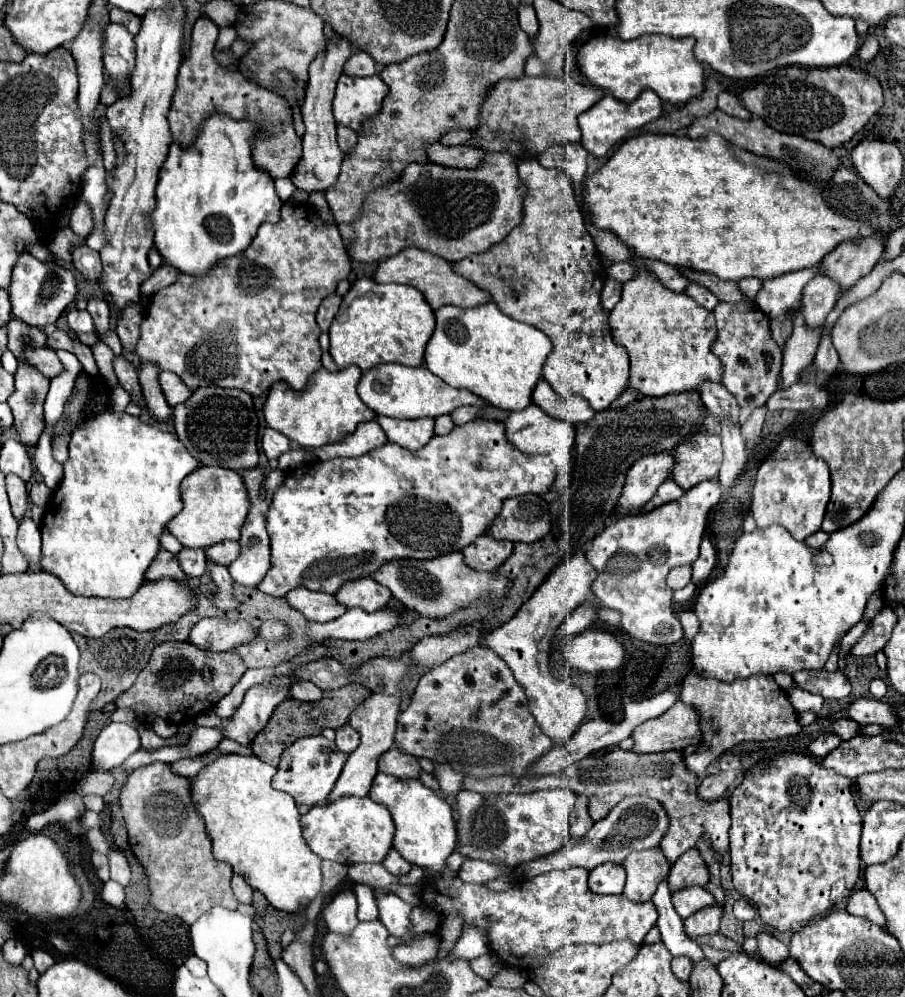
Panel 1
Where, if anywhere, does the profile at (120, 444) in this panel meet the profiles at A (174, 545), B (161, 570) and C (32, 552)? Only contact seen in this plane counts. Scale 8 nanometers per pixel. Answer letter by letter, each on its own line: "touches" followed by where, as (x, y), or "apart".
A: touches (159, 538)
B: touches (151, 563)
C: touches (41, 545)

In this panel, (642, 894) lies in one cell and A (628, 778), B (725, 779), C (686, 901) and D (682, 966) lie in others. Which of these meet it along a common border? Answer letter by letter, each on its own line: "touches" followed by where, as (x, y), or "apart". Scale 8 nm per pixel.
A: touches (666, 855)
B: apart
C: apart
D: apart

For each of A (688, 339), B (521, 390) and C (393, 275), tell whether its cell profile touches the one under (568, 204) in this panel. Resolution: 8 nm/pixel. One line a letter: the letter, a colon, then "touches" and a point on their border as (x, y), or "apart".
A: touches (623, 348)
B: touches (528, 324)
C: touches (471, 281)

